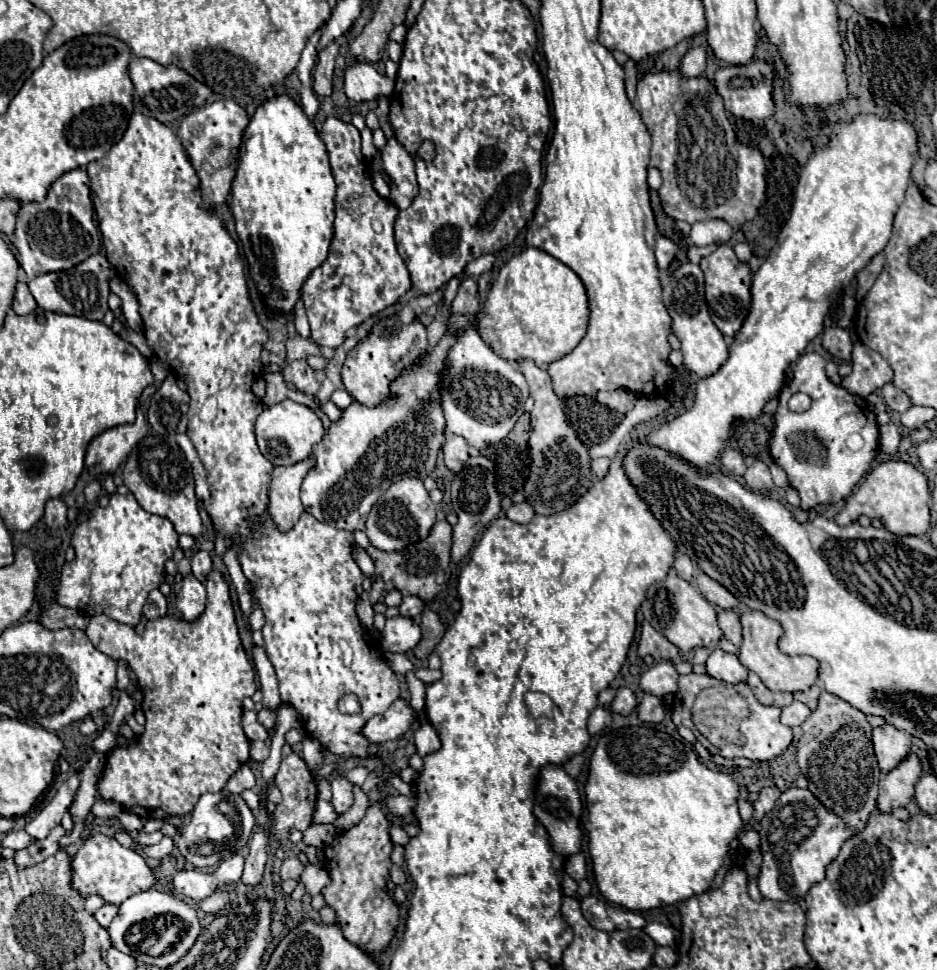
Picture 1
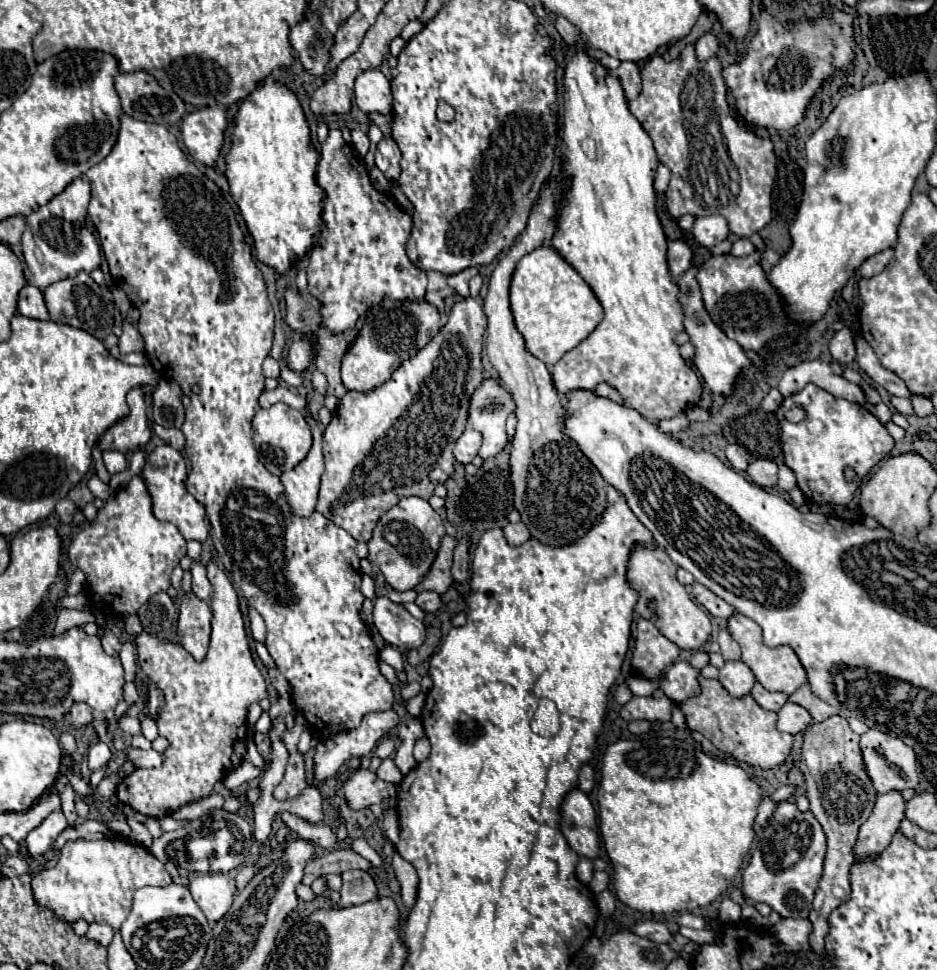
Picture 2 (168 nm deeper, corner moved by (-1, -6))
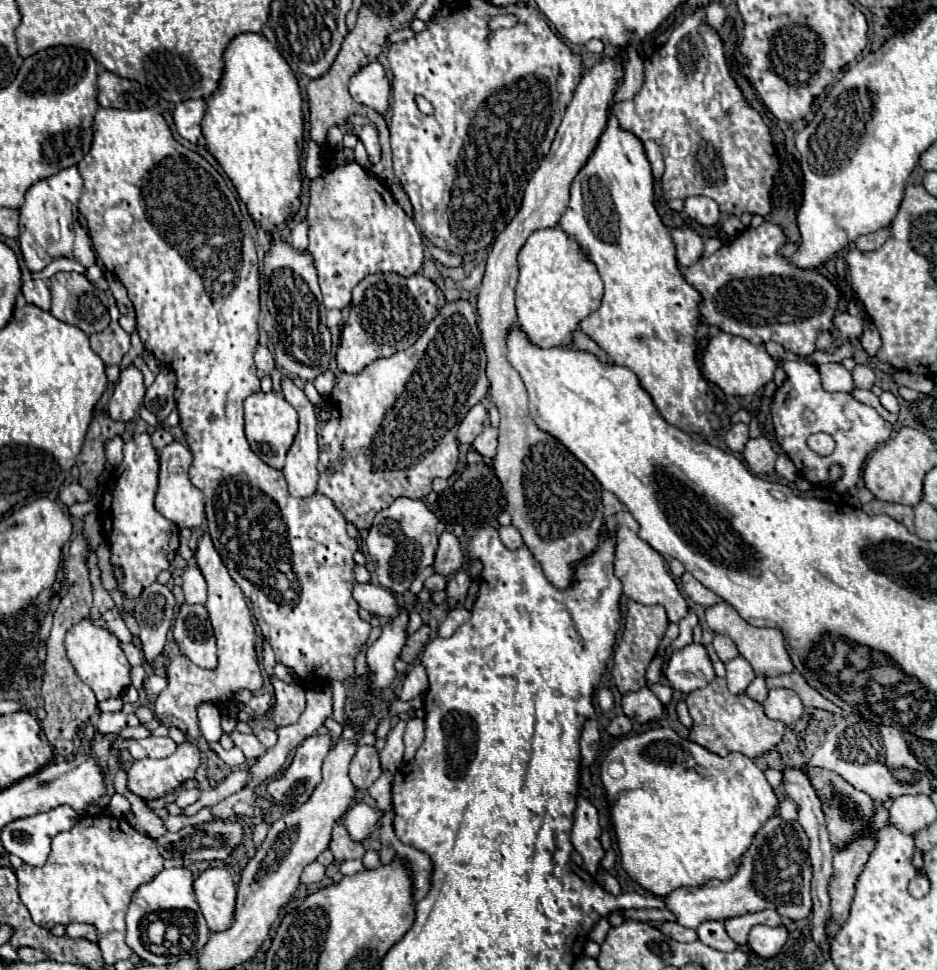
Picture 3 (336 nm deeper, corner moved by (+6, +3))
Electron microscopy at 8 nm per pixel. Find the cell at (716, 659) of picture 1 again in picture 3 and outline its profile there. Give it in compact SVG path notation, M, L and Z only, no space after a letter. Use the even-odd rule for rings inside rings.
M738 655L730 661L726 661L726 681L728 681L730 693L744 693L754 677L756 677L756 673L752 671L750 663L744 657Z

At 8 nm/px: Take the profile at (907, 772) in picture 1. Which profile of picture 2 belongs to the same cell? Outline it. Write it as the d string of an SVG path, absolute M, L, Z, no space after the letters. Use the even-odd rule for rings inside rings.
M893 790L877 796L873 814L861 826L857 846L853 846L855 862L869 862L877 858L877 854L881 854L889 846L903 818L905 818L905 800L901 798L901 792Z

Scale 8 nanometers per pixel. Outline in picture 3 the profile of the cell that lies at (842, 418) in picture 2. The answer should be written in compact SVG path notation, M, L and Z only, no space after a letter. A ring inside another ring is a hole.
M784 361L782 367L788 373L788 379L784 381L782 387L776 389L774 399L772 399L772 419L774 419L778 445L792 459L798 473L806 481L810 481L814 485L824 485L824 487L832 485L840 493L852 489L860 477L864 459L868 457L870 451L874 451L880 443L884 443L890 437L892 425L888 421L884 421L876 413L876 409L856 401L850 393L828 393L828 391L824 391L814 365L798 363L798 361ZM804 409L812 409L812 413L816 417L816 421L812 425L806 425L802 421ZM818 431L828 433L836 441L836 449L828 457L814 453L806 443L806 439ZM832 463L840 463L844 469L842 479L836 483L830 483L830 477L828 477L828 469Z

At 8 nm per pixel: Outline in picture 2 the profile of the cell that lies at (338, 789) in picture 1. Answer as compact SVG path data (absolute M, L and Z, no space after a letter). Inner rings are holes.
M365 766L357 768L345 782L345 798L353 810L369 808L373 804L387 802L397 796L397 786L377 778L377 774ZM383 794L383 798L381 798Z

